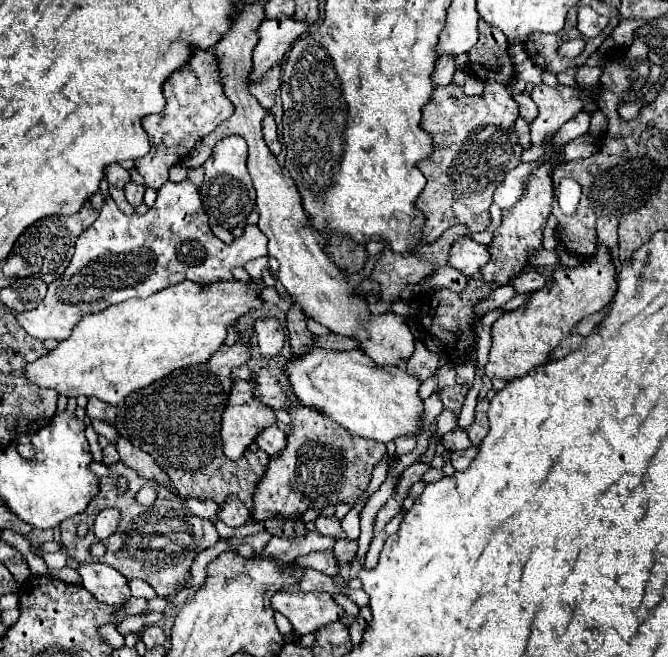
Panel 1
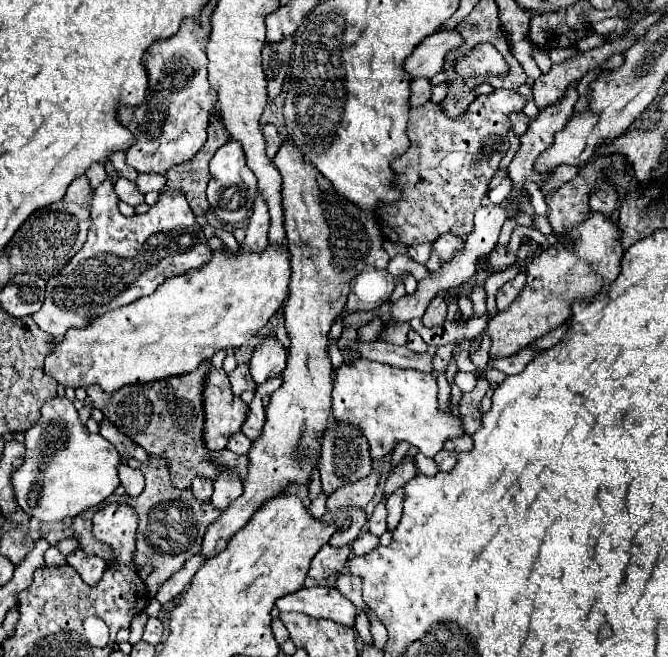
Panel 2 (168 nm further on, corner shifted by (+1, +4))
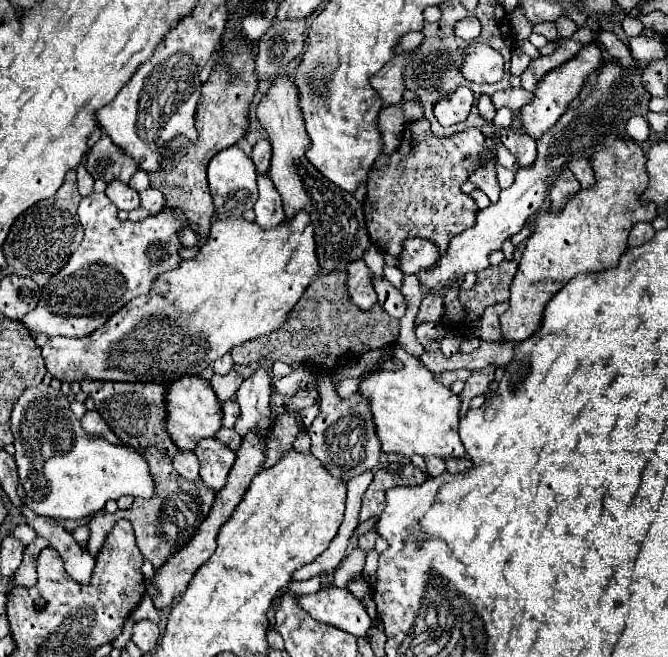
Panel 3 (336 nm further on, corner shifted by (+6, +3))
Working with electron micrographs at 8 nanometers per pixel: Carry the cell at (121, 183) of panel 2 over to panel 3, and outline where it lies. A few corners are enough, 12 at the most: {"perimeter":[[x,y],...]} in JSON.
{"perimeter":[[118,180],[108,184],[106,196],[118,210],[140,206],[138,192]]}

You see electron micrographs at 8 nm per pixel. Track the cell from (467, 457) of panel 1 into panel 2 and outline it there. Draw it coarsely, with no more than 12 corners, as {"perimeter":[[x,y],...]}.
{"perimeter":[[439,451],[433,459],[441,471],[457,465],[455,451]]}

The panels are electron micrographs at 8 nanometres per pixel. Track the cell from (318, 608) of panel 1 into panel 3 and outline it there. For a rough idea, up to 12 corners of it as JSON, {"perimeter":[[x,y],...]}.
{"perimeter":[[328,586],[298,602],[314,620],[368,636],[364,602]]}

